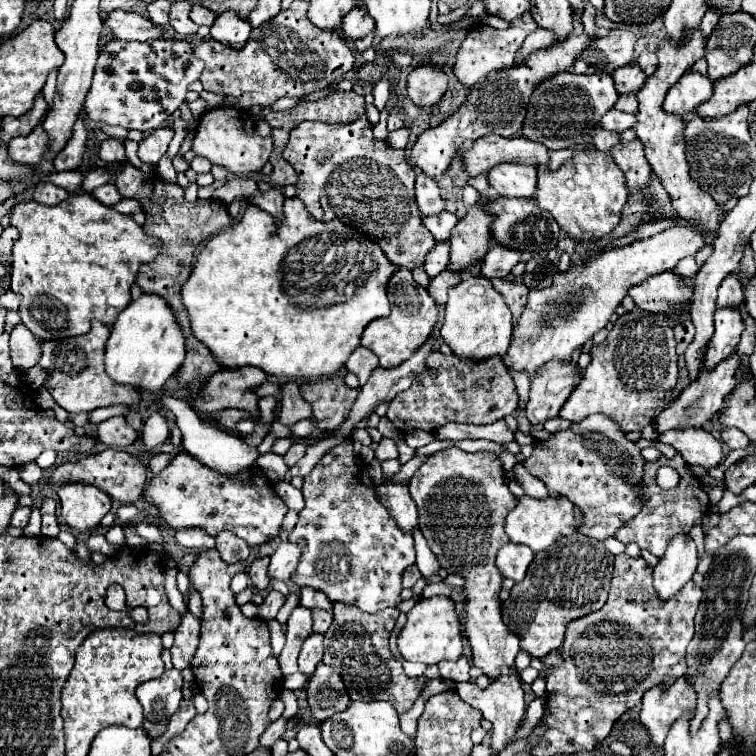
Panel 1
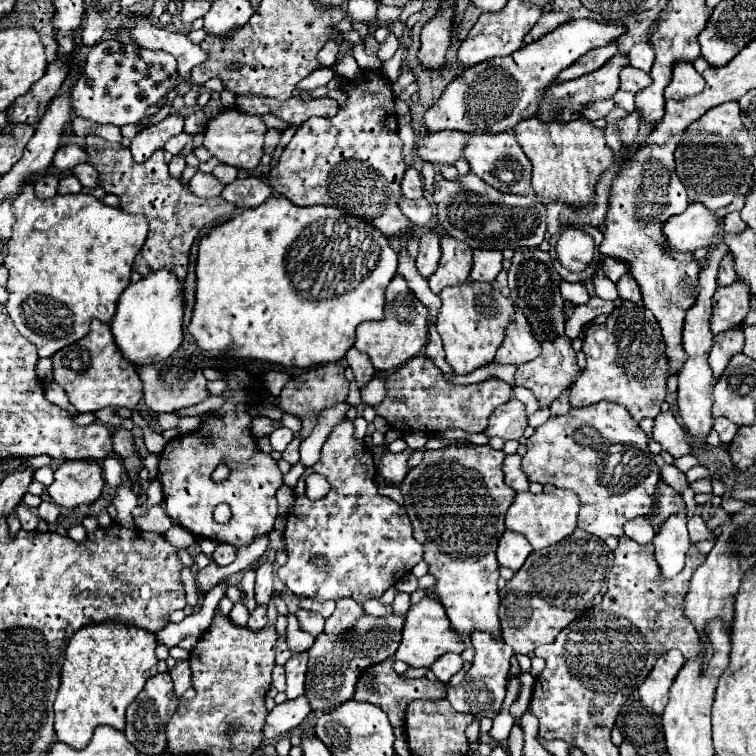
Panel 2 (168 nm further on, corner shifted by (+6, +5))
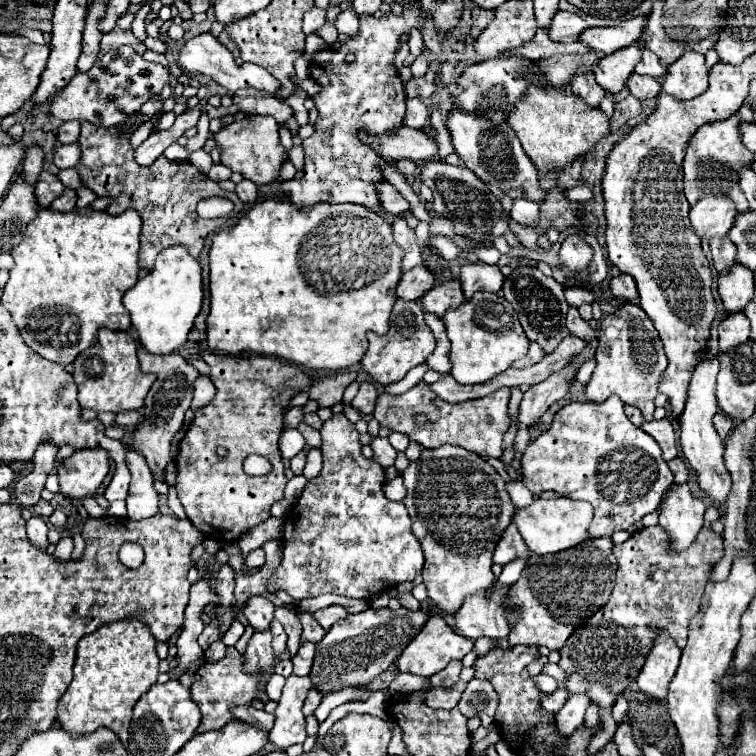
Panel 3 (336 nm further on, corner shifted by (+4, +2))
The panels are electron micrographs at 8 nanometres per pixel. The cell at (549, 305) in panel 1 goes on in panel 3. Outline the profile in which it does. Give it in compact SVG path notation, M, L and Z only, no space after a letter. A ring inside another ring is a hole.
M703 197L691 207L689 221L701 239L725 237L735 221L735 205L729 197Z

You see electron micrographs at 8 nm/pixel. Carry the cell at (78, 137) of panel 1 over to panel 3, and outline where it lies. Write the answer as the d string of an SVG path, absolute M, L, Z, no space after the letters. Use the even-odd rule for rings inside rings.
M77 143L61 145L61 147L57 147L57 151L53 155L53 163L59 169L69 169L69 167L75 167L79 163L79 157L81 157L81 149Z

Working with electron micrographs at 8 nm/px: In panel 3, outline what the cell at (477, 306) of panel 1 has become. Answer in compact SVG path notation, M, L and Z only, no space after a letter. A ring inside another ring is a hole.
M477 291L473 299L465 301L459 307L451 307L445 313L443 323L451 341L449 375L463 385L485 383L491 377L503 373L515 359L521 359L529 347L529 339L525 337L517 313L509 305L509 301L501 299L497 293Z

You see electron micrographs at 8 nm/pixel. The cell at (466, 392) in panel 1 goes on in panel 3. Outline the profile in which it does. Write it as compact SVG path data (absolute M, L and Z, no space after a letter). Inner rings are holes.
M419 381L415 387L411 387L403 395L389 395L381 393L373 411L373 417L379 421L381 427L389 427L391 431L405 433L411 441L417 441L425 445L427 449L435 449L441 445L459 445L465 447L477 455L489 455L489 457L501 457L503 447L503 435L509 427L509 415L507 415L507 401L509 401L509 387L501 387L495 393L481 397L481 399L469 399L461 403L449 403L435 395L431 385L425 381ZM425 415L425 423L419 425L417 417Z

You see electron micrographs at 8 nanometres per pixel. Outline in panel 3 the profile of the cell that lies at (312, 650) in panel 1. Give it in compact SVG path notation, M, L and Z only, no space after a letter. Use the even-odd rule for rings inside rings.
M287 677L279 707L275 709L275 727L269 733L269 741L275 747L287 749L289 745L303 743L307 739L305 715L301 713L301 707L311 687L309 677Z

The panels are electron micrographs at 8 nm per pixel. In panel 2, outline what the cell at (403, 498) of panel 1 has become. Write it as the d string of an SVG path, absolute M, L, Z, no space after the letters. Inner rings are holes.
M387 448L383 450L383 454L377 458L377 470L379 474L393 484L401 484L403 478L407 476L407 458L409 458L411 450L407 448L403 454L393 454Z

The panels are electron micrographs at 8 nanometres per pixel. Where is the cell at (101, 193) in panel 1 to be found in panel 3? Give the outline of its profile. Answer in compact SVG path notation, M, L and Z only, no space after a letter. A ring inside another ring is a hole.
M73 167L73 169L65 169L65 171L59 171L57 177L63 181L65 187L71 187L71 189L79 189L79 187L83 187L83 181L81 181L79 171L77 171L75 167Z

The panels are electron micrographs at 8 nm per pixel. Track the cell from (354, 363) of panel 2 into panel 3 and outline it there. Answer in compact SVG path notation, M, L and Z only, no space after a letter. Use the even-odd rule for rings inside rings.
M363 381L361 387L359 387L359 393L357 393L355 399L351 401L351 405L353 405L355 409L359 409L361 413L369 415L369 413L373 413L375 401L377 401L377 389L375 389L375 385L369 383L369 381Z

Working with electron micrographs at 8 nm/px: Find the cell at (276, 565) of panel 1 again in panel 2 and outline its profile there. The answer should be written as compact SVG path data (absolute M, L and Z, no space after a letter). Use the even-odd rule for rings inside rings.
M261 564L257 570L257 582L255 582L257 604L269 604L271 592L273 592L273 566Z

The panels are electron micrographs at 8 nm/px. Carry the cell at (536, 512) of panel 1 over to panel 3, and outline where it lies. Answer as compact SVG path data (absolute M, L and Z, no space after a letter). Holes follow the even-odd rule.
M537 497L529 507L523 507L513 515L513 523L517 525L521 537L525 539L527 547L533 553L547 555L547 553L565 551L587 539L591 517L593 517L593 507L587 501L573 501L567 497L557 497L557 499Z

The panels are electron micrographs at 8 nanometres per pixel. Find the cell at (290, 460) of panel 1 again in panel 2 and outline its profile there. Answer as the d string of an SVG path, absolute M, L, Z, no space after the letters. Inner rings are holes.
M295 436L293 442L285 448L283 460L287 460L289 464L297 464L299 462L299 444L301 444L301 436Z

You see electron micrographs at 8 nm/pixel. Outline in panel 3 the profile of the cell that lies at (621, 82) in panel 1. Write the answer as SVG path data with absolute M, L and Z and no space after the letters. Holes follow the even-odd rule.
M631 73L627 79L627 89L631 91L633 97L637 97L639 101L649 99L649 97L657 97L661 93L661 85L657 83L657 79L649 77L649 75L637 75Z

